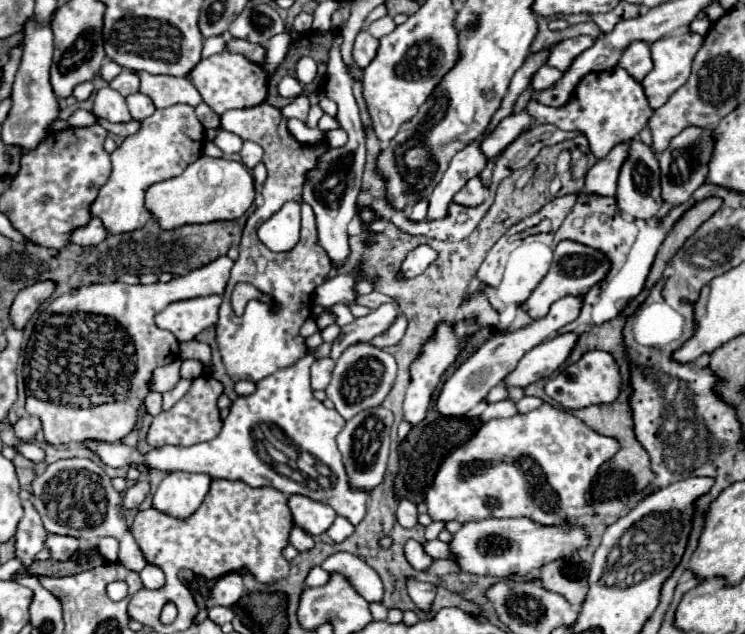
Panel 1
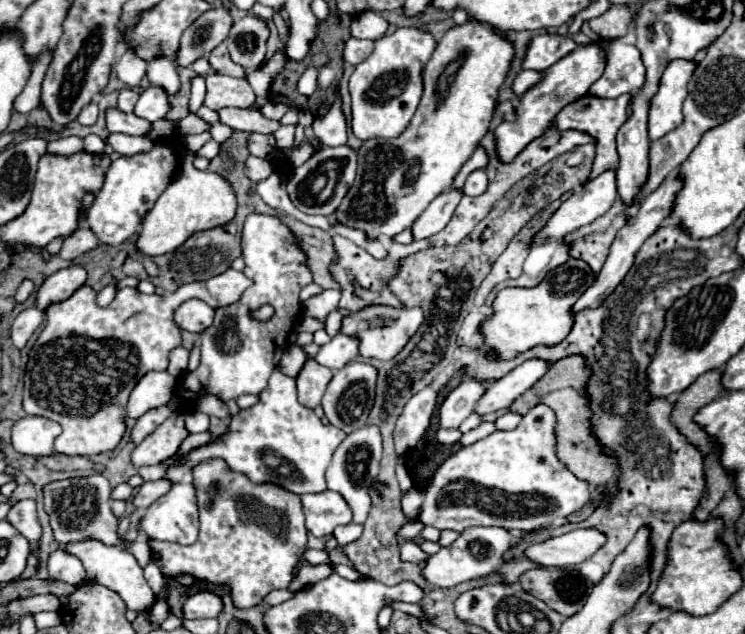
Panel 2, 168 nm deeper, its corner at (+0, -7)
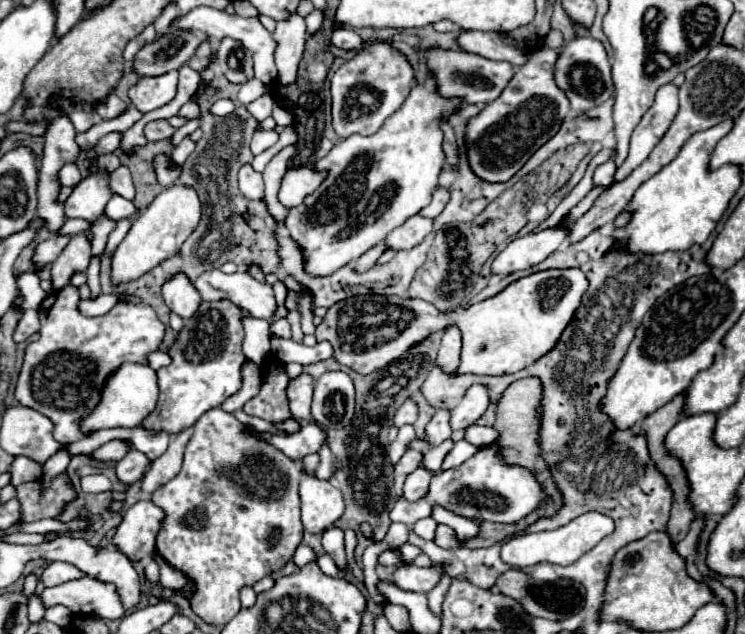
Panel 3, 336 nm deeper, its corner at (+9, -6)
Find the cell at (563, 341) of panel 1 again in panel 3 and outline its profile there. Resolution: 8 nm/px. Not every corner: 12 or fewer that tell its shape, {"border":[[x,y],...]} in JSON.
{"border":[[475,384],[451,410],[451,428],[475,424],[491,404]]}

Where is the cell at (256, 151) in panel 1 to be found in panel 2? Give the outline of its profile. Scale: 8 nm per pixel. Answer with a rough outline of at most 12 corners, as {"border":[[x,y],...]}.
{"border":[[250,155],[246,175],[260,183],[272,167],[266,159]]}

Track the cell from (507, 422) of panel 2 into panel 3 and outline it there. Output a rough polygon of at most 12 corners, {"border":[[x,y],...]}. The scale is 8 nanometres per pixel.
{"border":[[495,426],[467,428],[467,438],[477,448],[495,442]]}

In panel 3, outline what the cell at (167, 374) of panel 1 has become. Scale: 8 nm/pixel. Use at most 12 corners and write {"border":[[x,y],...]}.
{"border":[[123,364],[99,406],[85,434],[139,426],[157,404],[151,366]]}

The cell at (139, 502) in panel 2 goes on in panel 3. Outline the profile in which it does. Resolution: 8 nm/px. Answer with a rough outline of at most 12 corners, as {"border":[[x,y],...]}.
{"border":[[193,430],[171,438],[167,452],[141,478],[141,492],[153,494],[177,476]]}

